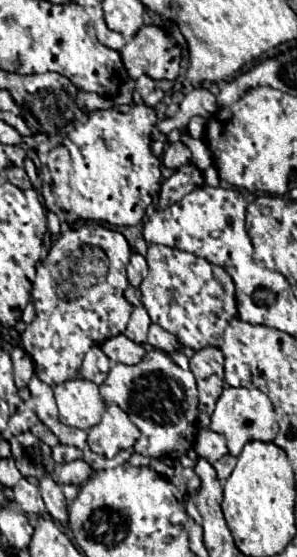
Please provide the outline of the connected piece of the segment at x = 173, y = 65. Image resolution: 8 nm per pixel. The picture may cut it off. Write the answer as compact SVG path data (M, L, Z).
M141 27L121 49L121 57L131 79L147 75L149 79L175 79L179 75L181 49L159 27Z

